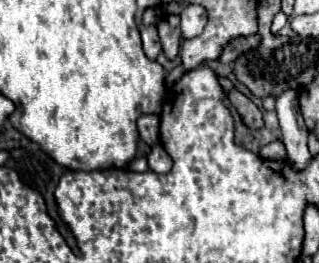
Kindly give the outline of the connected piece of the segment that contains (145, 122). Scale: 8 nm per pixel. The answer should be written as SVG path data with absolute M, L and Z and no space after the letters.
M142 114L138 118L138 132L146 144L152 144L158 138L158 116L156 114Z

